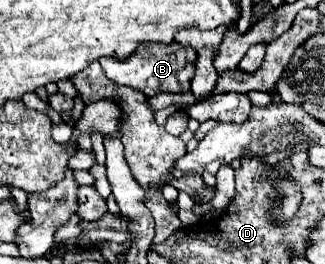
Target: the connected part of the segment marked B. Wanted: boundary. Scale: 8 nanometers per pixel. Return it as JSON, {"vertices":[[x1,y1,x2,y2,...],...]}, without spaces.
{"vertices":[[145,43,135,51,135,55,127,59,99,59,105,75,117,83,127,85,137,91,143,91,145,95,157,95,157,93,183,93,189,91,191,77,195,73,195,51,191,47,181,47,177,43]]}

